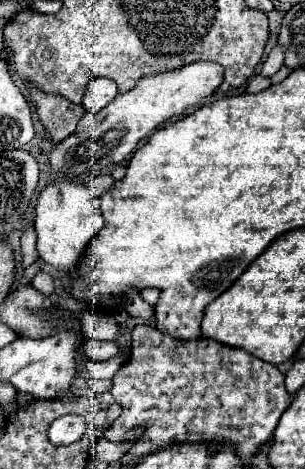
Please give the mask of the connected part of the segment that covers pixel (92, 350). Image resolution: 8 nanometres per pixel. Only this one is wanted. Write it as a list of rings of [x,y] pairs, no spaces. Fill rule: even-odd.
[[[87,340],[85,342],[85,356],[89,360],[109,360],[111,356],[119,354],[119,346],[115,342],[101,342],[101,340]]]

